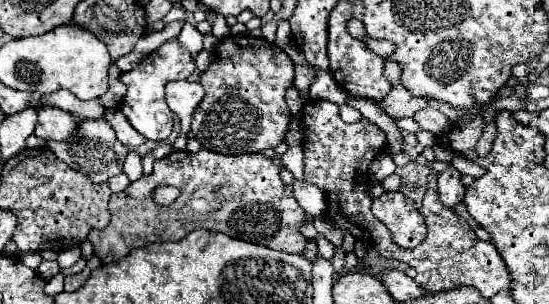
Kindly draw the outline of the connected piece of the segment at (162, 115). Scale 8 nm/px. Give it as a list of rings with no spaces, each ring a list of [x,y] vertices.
[[[176,39],[166,41],[158,51],[150,53],[136,69],[122,73],[122,83],[128,87],[126,95],[118,103],[118,109],[126,115],[130,125],[150,141],[166,141],[172,133],[174,113],[168,109],[164,99],[164,85],[176,79],[188,79],[196,70],[195,61],[186,47],[182,47]]]

